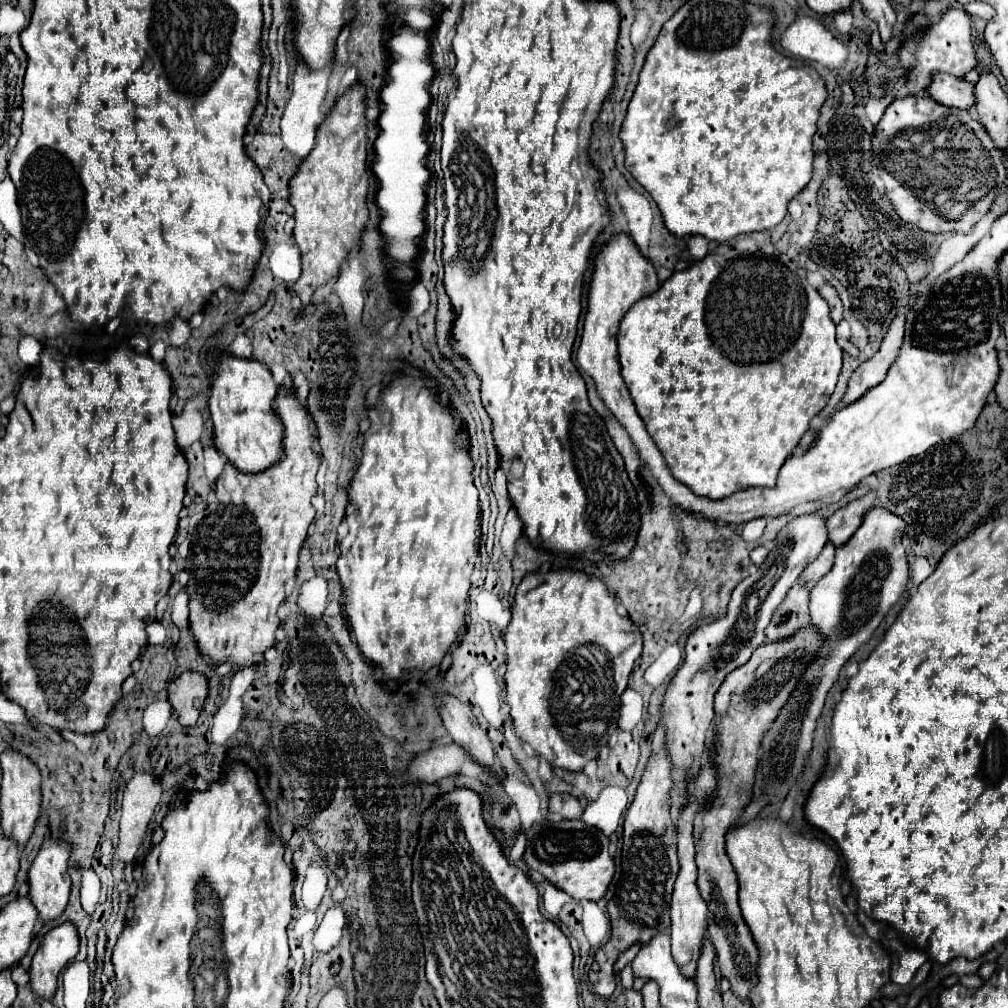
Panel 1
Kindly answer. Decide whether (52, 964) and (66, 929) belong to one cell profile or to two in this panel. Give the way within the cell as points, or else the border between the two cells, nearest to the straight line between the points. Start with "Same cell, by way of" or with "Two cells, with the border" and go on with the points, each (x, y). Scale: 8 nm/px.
Same cell, by way of (64, 946)

